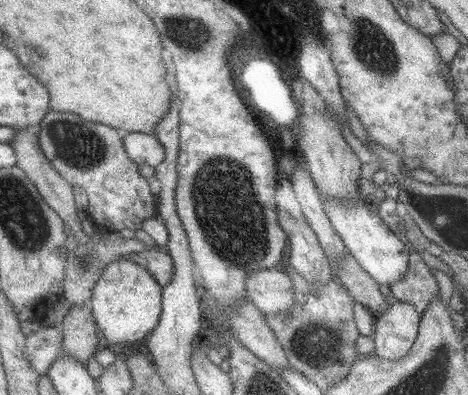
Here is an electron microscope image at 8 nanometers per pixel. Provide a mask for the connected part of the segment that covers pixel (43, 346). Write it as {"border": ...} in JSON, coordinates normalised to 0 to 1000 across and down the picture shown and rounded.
{"border":[[[88,823],[83,835],[58,848],[56,906],[68,934],[88,949],[98,949],[107,927],[135,894],[135,835],[130,828]]]}

